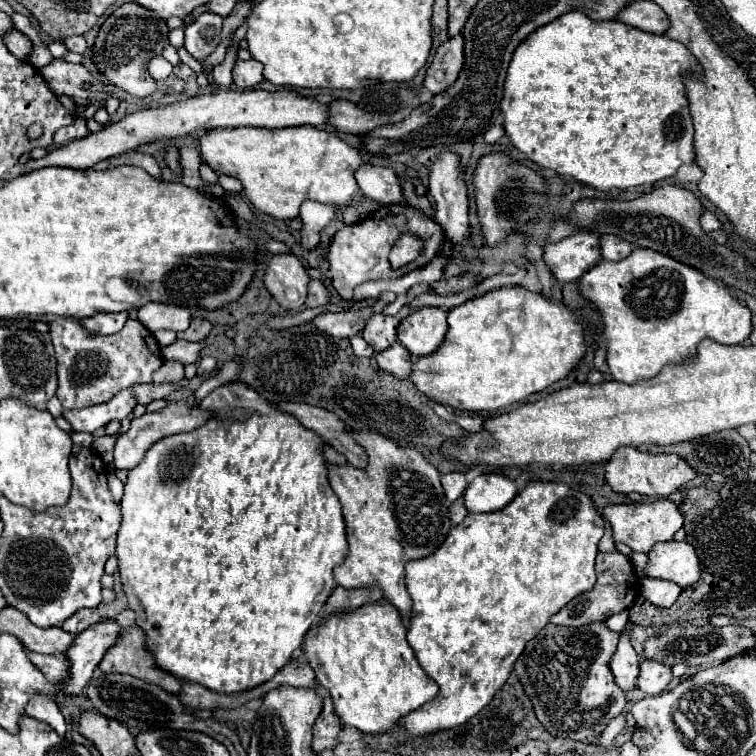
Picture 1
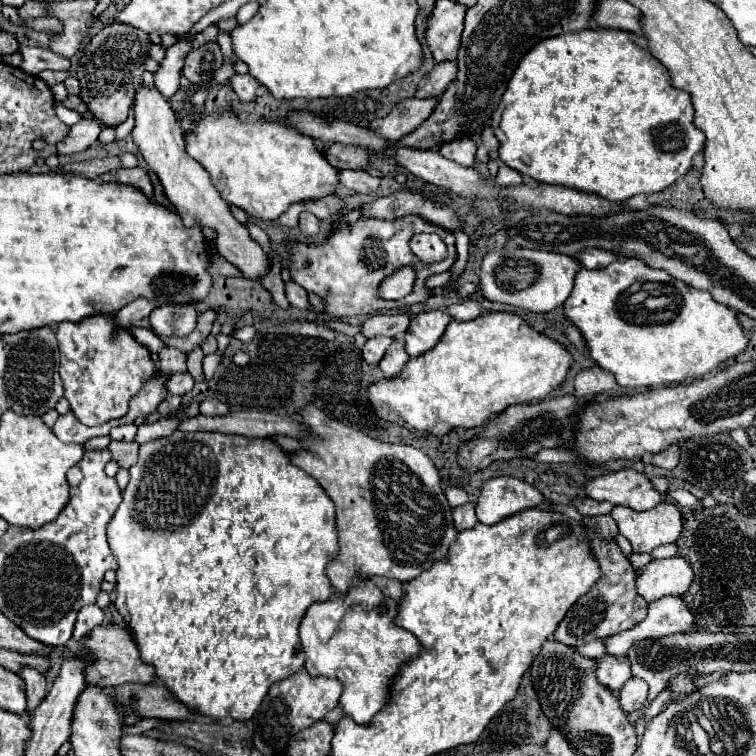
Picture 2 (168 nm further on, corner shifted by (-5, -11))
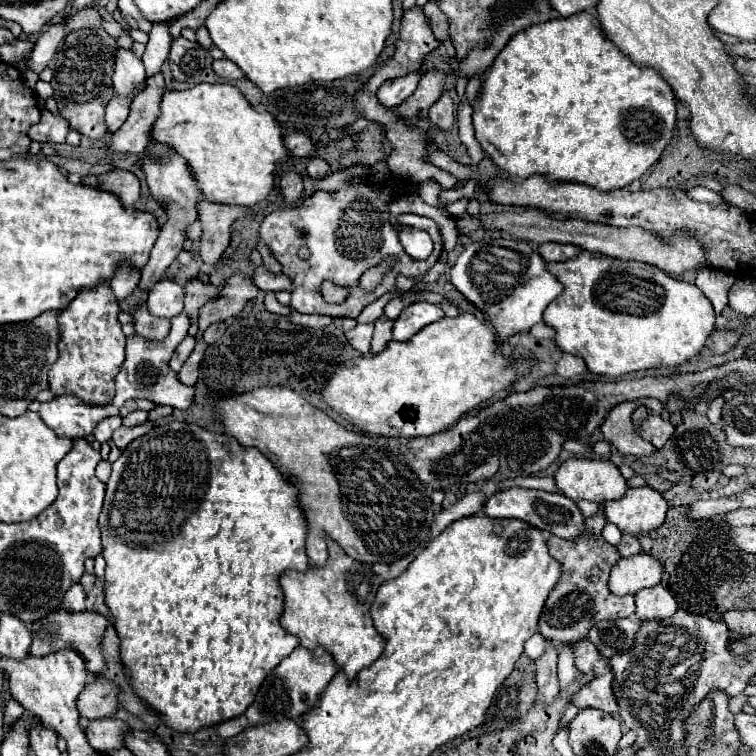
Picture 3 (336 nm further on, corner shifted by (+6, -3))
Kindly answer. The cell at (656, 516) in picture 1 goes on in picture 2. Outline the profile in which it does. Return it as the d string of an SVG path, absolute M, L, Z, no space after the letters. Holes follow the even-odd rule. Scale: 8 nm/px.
M661 502L657 508L637 512L627 506L615 506L611 512L619 532L631 542L633 552L651 554L655 548L677 542L683 530L681 512L675 504Z

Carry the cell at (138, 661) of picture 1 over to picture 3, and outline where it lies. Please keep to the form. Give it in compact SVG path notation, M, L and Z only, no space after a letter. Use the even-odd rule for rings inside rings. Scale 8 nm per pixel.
M58 608L56 612L50 612L48 616L36 620L32 624L32 646L30 652L34 656L46 656L48 652L56 652L62 648L72 648L76 650L86 664L86 670L92 674L98 674L102 670L106 670L106 662L102 658L100 652L100 638L104 636L106 630L106 618L98 612L66 612L64 608Z

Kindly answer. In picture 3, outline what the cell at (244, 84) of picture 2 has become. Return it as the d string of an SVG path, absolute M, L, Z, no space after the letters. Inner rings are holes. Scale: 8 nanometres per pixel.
M228 58L214 60L212 70L214 70L218 76L226 78L226 80L238 80L238 78L242 78L242 76L244 76L244 72L240 72L240 68L238 68L232 60L228 60Z

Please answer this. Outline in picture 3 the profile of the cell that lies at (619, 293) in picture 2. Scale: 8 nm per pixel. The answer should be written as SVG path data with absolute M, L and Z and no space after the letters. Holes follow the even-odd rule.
M582 250L564 262L548 264L548 272L564 286L562 294L552 300L544 312L544 324L554 328L554 344L572 356L584 360L594 374L624 376L628 372L648 370L654 366L678 366L696 356L714 330L716 314L710 300L696 284L676 280L644 262L624 262L596 252Z

